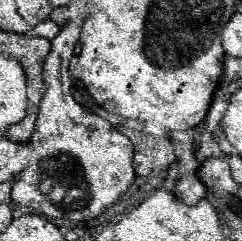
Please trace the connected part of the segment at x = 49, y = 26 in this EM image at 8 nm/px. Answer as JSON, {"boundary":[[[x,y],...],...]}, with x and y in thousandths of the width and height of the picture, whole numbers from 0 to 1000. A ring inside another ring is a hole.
{"boundary":[[[194,79],[194,87],[169,87],[161,104],[145,104],[136,120],[128,120],[128,154],[186,154],[186,162],[219,162],[227,145],[244,145],[252,137],[252,112],[236,104],[236,95],[219,95],[211,79]]]}

